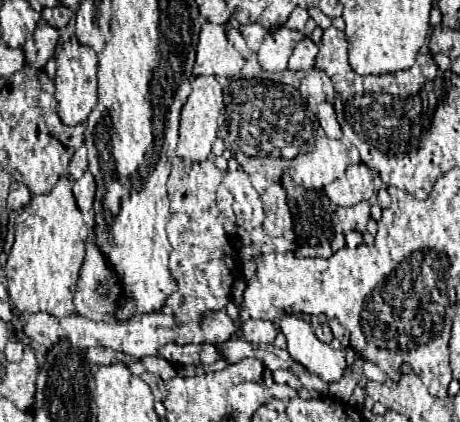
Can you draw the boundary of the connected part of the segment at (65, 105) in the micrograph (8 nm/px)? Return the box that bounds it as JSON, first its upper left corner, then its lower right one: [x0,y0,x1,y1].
[56,40,96,124]

